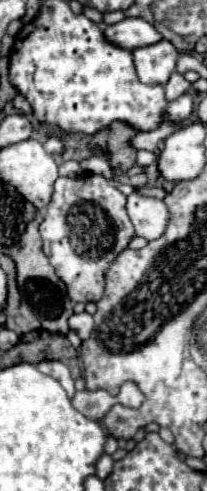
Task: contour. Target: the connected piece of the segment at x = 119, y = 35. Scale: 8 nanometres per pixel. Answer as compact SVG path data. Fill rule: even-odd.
M129 17L129 19L123 19L121 23L105 27L105 35L109 35L109 39L113 39L113 43L117 43L119 47L125 47L129 51L135 47L159 43L163 39L163 35L151 23L147 23L139 17Z

